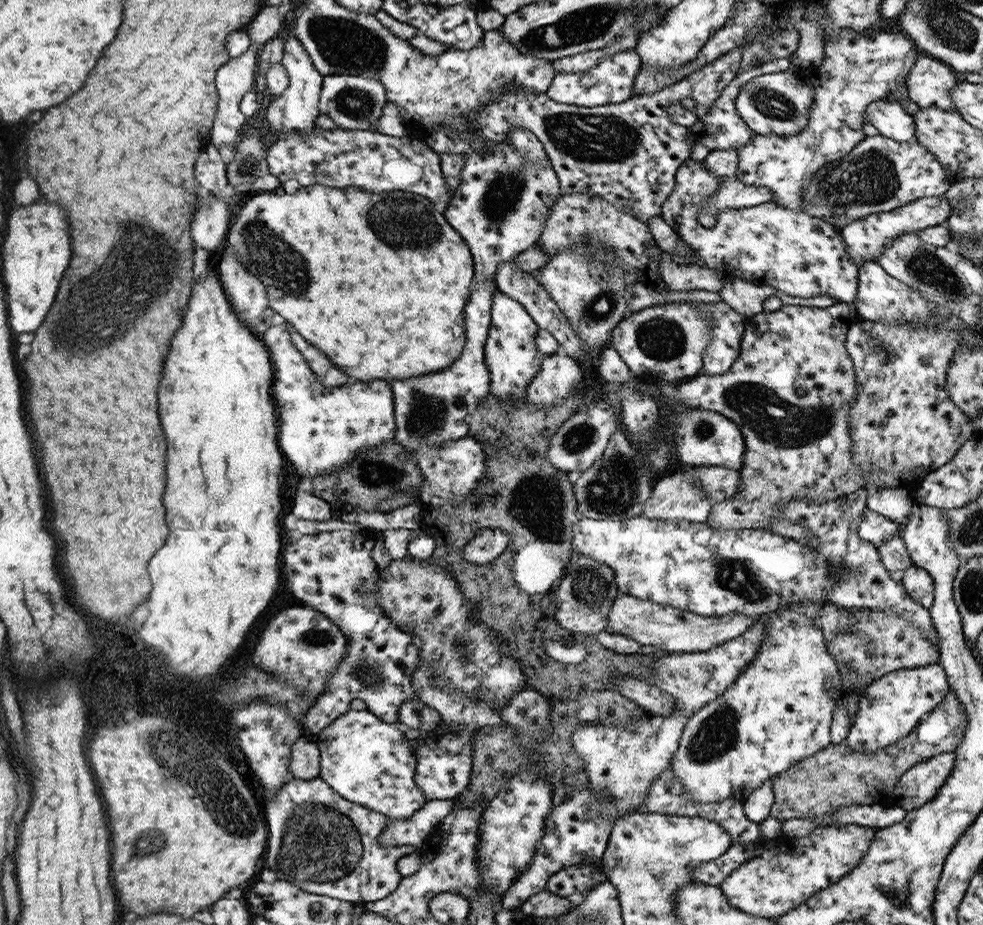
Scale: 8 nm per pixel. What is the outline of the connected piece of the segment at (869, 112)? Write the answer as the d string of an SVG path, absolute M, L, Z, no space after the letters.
M874 101L866 109L865 118L886 138L911 143L917 140L915 120L899 102Z

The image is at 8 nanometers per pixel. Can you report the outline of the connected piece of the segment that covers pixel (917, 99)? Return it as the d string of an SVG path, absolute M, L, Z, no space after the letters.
M922 53L905 82L907 96L920 108L937 106L942 110L955 110L951 90L960 79L946 64Z

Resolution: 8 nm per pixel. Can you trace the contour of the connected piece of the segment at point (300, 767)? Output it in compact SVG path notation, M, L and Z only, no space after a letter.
M301 736L290 751L289 772L306 781L320 777L321 755L316 738Z

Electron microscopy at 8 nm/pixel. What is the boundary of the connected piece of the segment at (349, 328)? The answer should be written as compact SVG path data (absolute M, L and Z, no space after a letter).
M312 184L296 191L296 194L284 193L276 195L275 191L254 193L239 211L230 227L227 244L239 256L240 262L246 266L256 279L264 284L264 290L269 298L270 308L281 314L292 329L312 342L318 350L326 356L340 370L348 374L351 382L368 382L368 380L406 380L406 378L420 378L431 372L439 372L449 368L463 352L466 345L465 310L476 281L476 260L468 243L462 235L449 223L442 211L436 209L436 204L429 199L404 190L390 190L386 192L366 192L357 186L336 188L323 184Z

